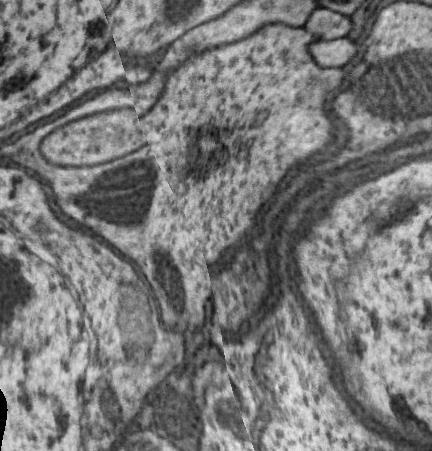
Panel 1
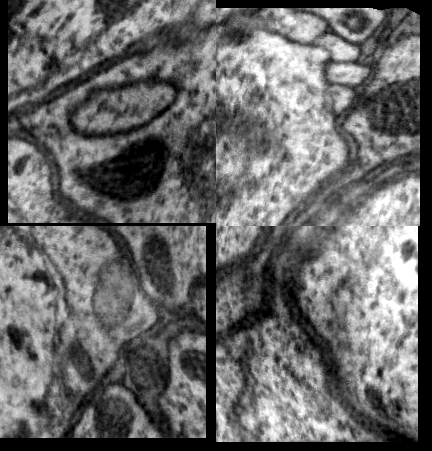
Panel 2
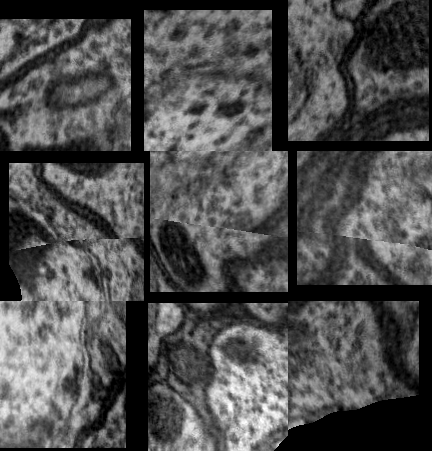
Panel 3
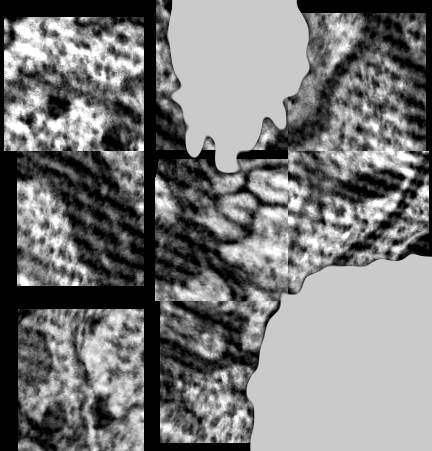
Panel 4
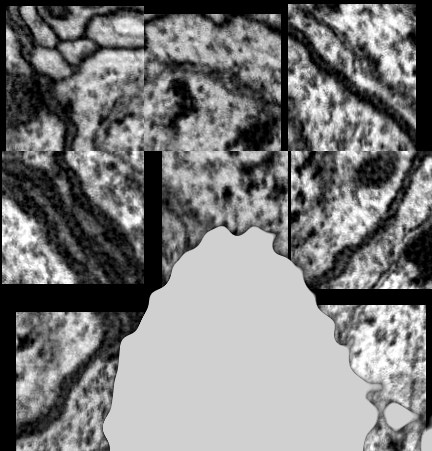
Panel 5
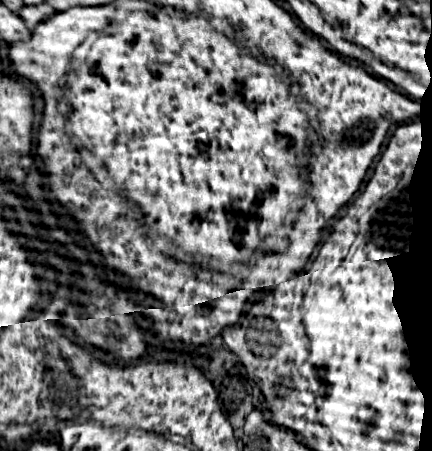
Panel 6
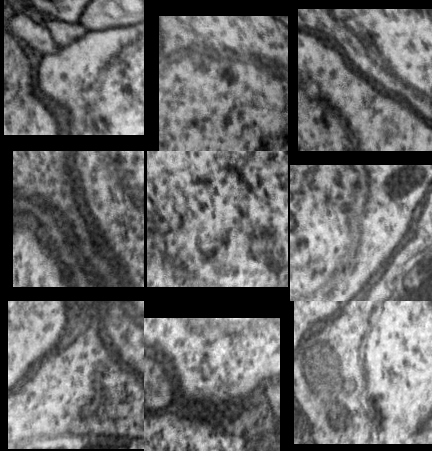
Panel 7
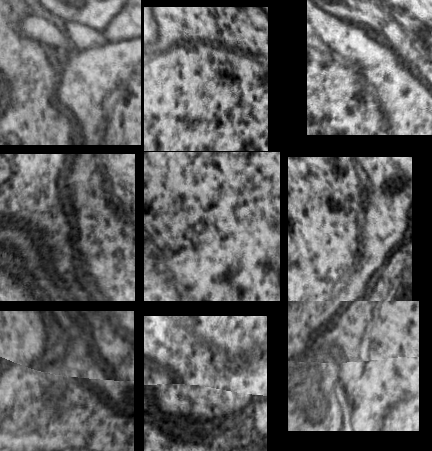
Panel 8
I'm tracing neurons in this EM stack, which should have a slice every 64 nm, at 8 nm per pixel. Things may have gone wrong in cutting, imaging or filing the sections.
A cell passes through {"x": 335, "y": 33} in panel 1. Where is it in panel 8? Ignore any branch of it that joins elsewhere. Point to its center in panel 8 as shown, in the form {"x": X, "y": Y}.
{"x": 83, "y": 39}

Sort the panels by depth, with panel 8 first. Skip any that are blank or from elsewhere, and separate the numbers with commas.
8, 7, 6, 5, 4, 3, 2, 1

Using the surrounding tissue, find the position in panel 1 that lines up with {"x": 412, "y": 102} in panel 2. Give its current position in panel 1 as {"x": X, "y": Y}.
{"x": 409, "y": 80}

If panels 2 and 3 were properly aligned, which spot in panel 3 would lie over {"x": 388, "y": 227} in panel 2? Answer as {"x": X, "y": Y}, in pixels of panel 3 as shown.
{"x": 399, "y": 176}

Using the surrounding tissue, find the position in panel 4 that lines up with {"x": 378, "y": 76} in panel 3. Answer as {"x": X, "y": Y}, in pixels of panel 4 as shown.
{"x": 194, "y": 294}

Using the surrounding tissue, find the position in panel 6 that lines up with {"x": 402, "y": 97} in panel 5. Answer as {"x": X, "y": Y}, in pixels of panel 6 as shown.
{"x": 385, "y": 65}

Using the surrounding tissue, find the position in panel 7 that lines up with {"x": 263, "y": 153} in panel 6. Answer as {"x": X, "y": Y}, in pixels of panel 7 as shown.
{"x": 295, "y": 208}

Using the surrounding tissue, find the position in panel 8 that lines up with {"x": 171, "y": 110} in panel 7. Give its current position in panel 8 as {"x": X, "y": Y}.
{"x": 168, "y": 108}

